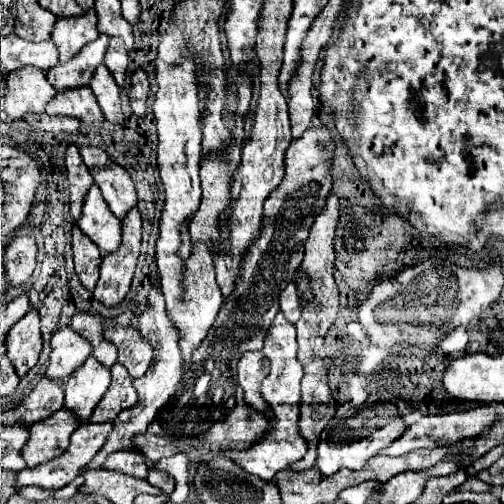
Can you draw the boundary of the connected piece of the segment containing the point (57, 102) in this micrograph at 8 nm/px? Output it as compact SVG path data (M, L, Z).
M74 87L74 89L56 93L56 97L46 105L46 113L72 115L86 123L102 119L102 111L100 111L90 87Z

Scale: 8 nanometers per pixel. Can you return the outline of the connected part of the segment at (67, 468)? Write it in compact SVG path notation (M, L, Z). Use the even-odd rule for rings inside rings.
M82 423L74 435L70 437L70 447L58 457L58 459L52 459L50 463L42 463L38 467L30 467L30 469L24 469L16 475L16 487L26 487L26 485L34 485L34 487L42 487L42 489L48 489L48 491L56 491L56 489L62 489L64 485L68 485L72 479L76 479L78 475L82 475L88 467L88 463L94 459L94 455L102 449L106 437L110 435L112 431L112 423Z

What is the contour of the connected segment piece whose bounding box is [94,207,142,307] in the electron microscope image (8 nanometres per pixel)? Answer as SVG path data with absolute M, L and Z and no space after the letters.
M134 207L122 219L122 243L118 251L112 251L102 257L100 279L94 289L94 297L100 303L114 307L126 297L132 283L136 257L140 251L140 239L142 239L142 219L140 211Z

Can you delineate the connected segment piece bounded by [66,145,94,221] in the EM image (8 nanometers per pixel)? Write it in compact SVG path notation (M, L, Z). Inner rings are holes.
M68 145L66 149L66 169L70 183L70 215L76 221L82 213L82 199L86 197L88 187L94 183L88 167L82 163L82 155L78 153L76 145Z

